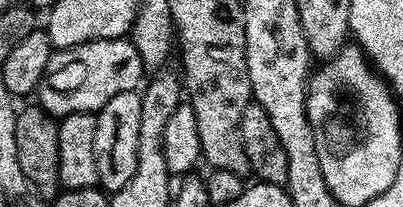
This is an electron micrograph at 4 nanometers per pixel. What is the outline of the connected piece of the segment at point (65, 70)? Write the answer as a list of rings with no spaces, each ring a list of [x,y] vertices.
[[[129,39],[93,40],[51,51],[36,99],[40,107],[55,118],[77,112],[97,113],[108,101],[116,98],[116,94],[135,91],[143,83],[142,76],[144,69],[140,54],[136,54],[136,46]]]

